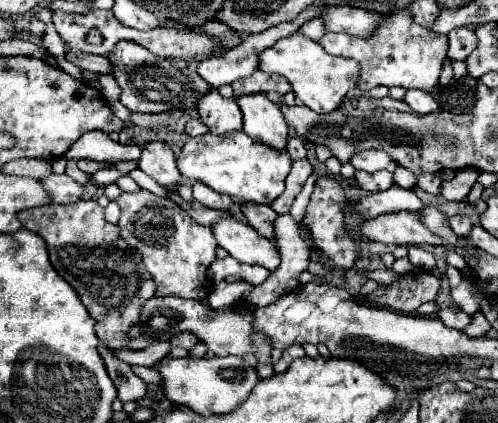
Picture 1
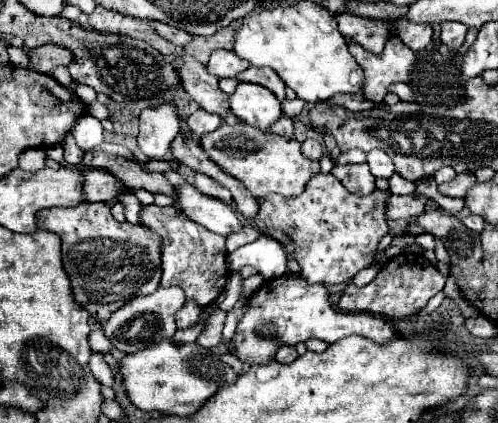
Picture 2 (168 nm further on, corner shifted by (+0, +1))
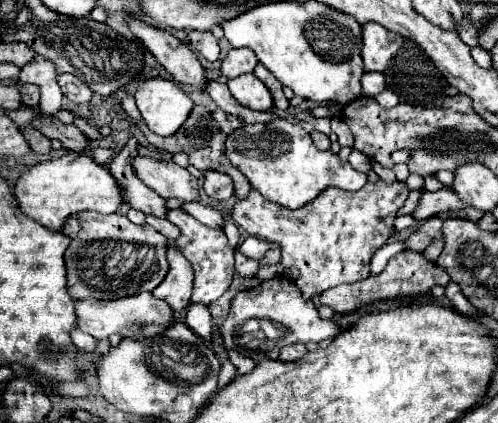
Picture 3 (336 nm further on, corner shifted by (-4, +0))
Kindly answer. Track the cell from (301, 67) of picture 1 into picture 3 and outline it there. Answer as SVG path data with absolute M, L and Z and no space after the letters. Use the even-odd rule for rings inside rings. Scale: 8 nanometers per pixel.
M275 2L263 4L259 8L251 8L251 12L243 12L235 20L223 24L225 38L231 42L233 48L251 48L257 60L275 74L275 78L289 86L297 96L313 102L337 102L349 104L361 96L361 76L365 72L363 58L361 58L361 24L345 16L343 12L335 12L319 2Z

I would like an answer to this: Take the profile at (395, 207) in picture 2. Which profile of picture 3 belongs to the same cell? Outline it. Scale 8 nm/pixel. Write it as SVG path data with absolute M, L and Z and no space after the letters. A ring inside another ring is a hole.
M423 190L419 196L419 204L413 210L413 218L415 220L425 220L435 216L437 212L447 212L447 210L457 210L457 208L465 208L465 204L459 200L459 196L455 196L453 190L437 190L437 192L427 192Z

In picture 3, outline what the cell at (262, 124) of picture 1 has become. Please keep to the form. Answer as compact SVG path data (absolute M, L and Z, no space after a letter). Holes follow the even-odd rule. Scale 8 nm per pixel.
M243 74L239 78L233 78L227 82L231 94L237 98L237 102L245 108L257 110L257 112L267 112L273 110L273 98L267 86L255 78L255 74Z

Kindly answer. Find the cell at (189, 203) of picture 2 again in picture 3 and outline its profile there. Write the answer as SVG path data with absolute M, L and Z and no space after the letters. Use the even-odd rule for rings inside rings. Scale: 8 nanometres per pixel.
M135 156L133 170L161 198L179 198L181 202L199 202L197 178L173 162L153 160L149 156Z

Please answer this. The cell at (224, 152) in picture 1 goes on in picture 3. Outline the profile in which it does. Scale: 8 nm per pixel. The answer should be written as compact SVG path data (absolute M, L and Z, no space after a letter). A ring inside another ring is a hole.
M289 120L237 128L227 136L225 156L247 176L253 190L261 192L269 202L285 208L301 208L327 186L355 192L367 184L367 174L355 170L349 162L341 162L339 156L331 154L329 150L317 150L309 132Z

